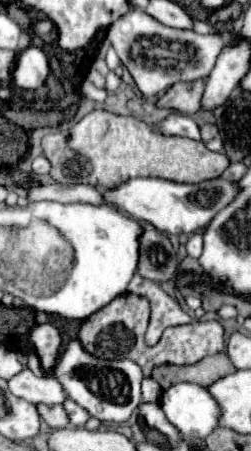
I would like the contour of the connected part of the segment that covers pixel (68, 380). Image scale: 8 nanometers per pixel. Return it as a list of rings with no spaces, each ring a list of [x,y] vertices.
[[[73,339],[65,351],[61,353],[57,365],[53,367],[51,373],[43,373],[39,365],[39,357],[31,351],[27,359],[27,367],[33,373],[39,373],[39,377],[49,375],[55,377],[69,399],[79,403],[83,409],[89,411],[91,417],[97,417],[103,423],[123,423],[129,421],[129,417],[137,411],[141,405],[141,381],[143,381],[143,371],[139,365],[133,361],[107,361],[107,359],[97,359],[91,357],[81,345],[79,339]]]

